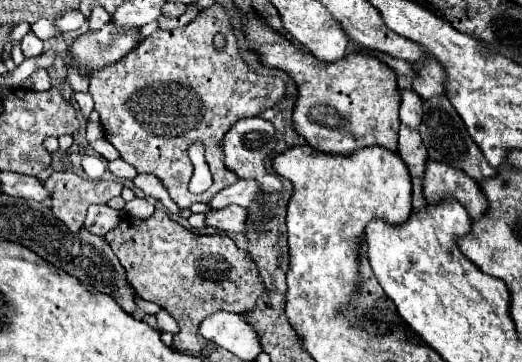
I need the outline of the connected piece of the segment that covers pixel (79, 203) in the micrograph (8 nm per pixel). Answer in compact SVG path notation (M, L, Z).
M54 171L44 187L52 197L52 213L60 219L70 233L76 233L82 227L86 209L92 203L108 203L112 197L118 197L122 183L104 181L104 179L84 179L74 171Z

